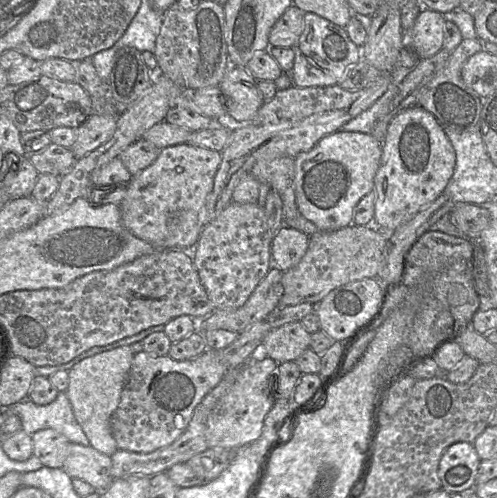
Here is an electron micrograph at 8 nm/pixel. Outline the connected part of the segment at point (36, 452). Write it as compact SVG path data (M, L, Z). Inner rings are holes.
M51 428L32 434L33 455L43 466L62 468L68 455L68 438Z

